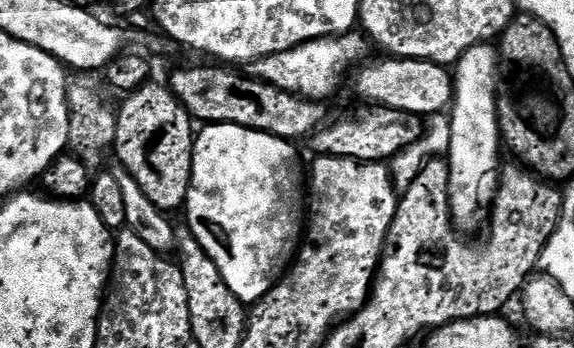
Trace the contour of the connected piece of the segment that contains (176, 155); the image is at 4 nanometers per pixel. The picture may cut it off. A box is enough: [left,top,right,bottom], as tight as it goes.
[113,80,195,212]

